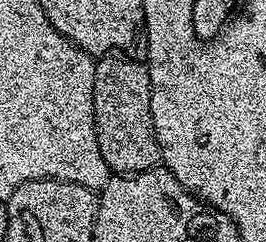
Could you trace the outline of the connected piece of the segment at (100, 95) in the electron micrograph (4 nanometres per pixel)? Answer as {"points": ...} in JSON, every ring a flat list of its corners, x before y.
{"points":[[103,57,95,64,93,81,93,109,95,110,95,132,101,157,109,165,112,173,119,175,136,175,156,166,160,162,159,138,155,136,153,113,151,112,151,74,142,62,134,63,123,57]]}

